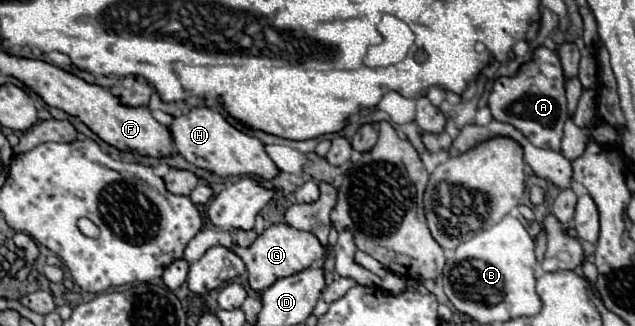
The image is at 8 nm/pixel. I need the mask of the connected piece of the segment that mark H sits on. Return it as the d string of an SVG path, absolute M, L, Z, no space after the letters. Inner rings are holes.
M193 108L187 116L179 116L171 126L175 152L179 152L189 164L209 170L217 176L259 176L263 180L273 180L279 174L279 168L265 152L265 146L243 130L235 130L227 120L209 108Z

